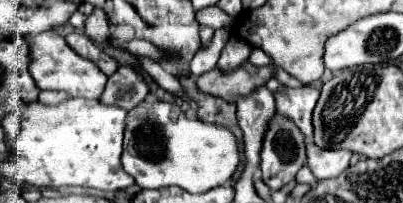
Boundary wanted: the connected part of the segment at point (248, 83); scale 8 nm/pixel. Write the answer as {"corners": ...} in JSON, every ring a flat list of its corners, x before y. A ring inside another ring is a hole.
{"corners":[[247,61,229,75,219,73,217,67,211,69,209,73,205,73,197,79,197,89,235,103,237,95,251,93,257,85,265,85,269,81,269,77,273,77,273,69,255,67,255,65,249,65,249,61]]}

